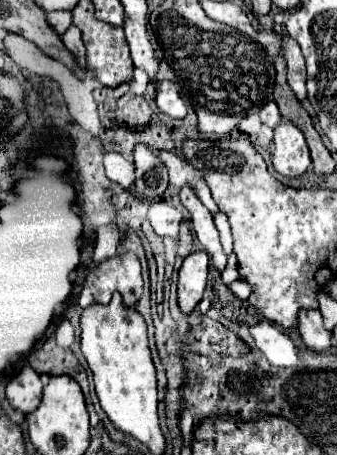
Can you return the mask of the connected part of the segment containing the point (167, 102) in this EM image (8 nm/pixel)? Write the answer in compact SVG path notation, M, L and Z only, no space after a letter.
M159 81L159 87L155 89L155 103L159 111L167 113L173 119L183 119L187 115L187 105L179 97L179 91L171 81Z

